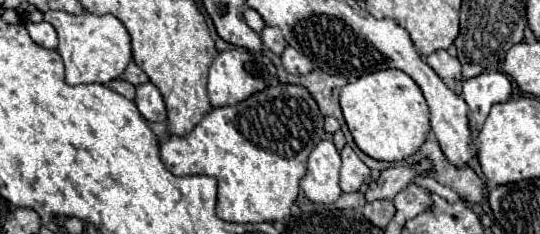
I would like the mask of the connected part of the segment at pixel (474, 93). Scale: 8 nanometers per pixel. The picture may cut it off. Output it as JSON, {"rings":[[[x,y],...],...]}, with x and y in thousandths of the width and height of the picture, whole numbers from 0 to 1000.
{"rings":[[[902,303],[857,346],[857,423],[869,449],[869,534],[891,551],[909,449],[939,432],[946,406],[946,346],[924,303]]]}

